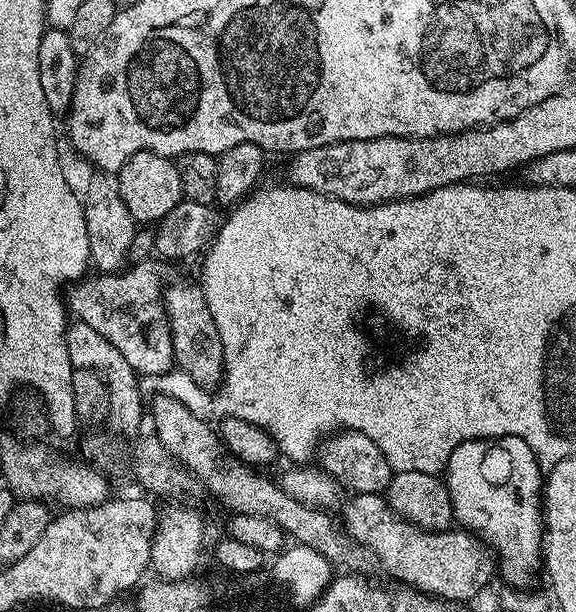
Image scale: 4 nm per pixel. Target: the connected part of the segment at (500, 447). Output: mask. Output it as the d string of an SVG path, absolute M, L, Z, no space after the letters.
M501 435L498 439L483 441L466 439L456 449L452 449L452 457L448 457L444 482L452 497L454 523L478 536L495 556L500 560L500 575L514 589L526 589L531 586L534 574L539 574L543 566L542 558L542 493L544 490L544 471L538 459L528 449L520 437Z

